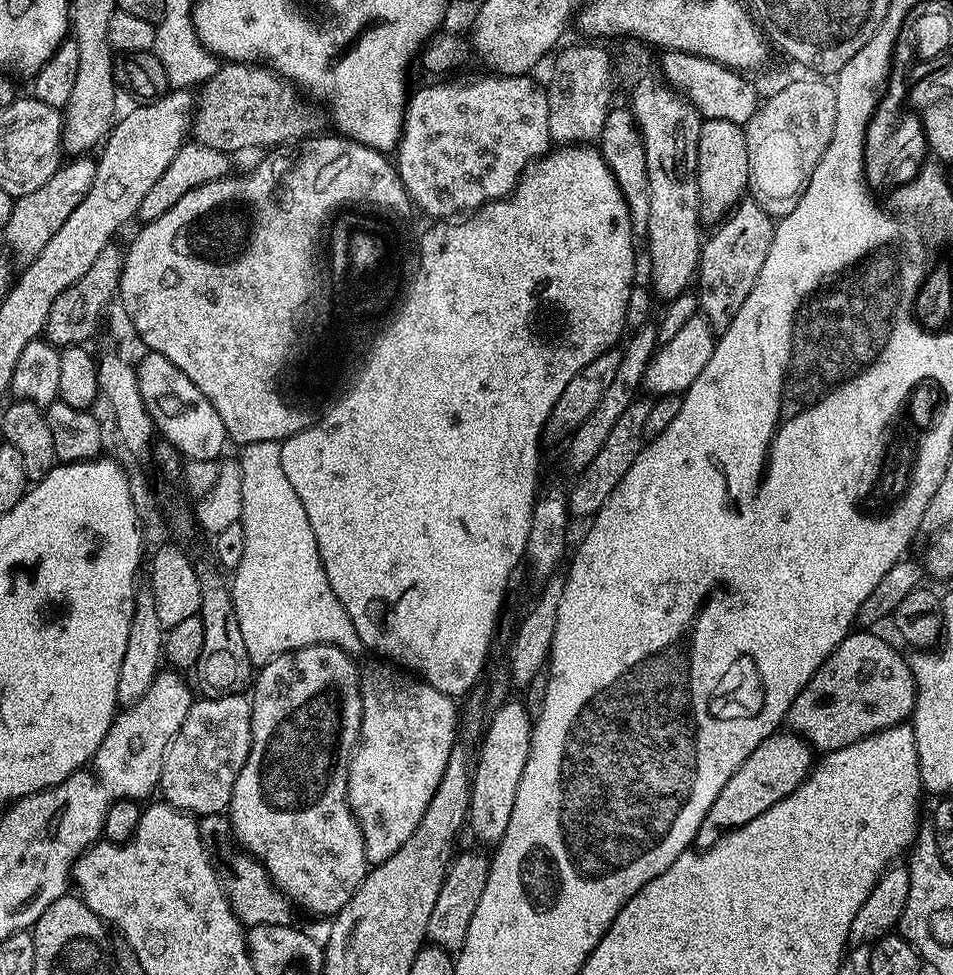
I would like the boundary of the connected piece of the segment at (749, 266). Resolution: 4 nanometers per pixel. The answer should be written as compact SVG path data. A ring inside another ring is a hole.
M745 198L715 225L700 246L698 269L698 308L705 320L717 333L724 332L734 322L734 314L742 310L742 302L750 298L762 262L770 254L770 242L774 242L777 221L758 202Z

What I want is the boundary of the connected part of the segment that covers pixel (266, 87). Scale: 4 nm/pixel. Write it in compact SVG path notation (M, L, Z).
M256 62L225 63L209 80L204 81L199 92L190 136L195 143L205 144L214 150L222 150L229 154L244 152L247 148L271 150L277 146L287 145L289 142L299 142L321 131L320 112L312 105L315 103L305 98L301 89L297 88L291 80L285 80L271 68Z

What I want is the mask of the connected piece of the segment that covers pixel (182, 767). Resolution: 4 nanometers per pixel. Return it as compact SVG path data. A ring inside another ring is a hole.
M247 695L223 696L222 698L196 698L193 699L190 710L186 710L186 718L182 718L182 726L178 726L178 734L170 738L166 746L166 754L162 754L162 770L160 771L160 786L158 789L163 803L172 804L178 810L187 812L197 818L224 812L228 807L230 798L234 794L234 782L238 782L238 774L242 774L242 766L246 766L246 758L250 754L250 742L252 741L252 701Z

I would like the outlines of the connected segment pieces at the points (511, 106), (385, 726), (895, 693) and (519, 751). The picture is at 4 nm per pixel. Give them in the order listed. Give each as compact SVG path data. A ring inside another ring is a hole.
M483 74L477 80L452 80L449 84L444 82L432 82L425 88L420 88L411 93L408 99L408 107L404 110L404 130L400 134L400 142L394 149L394 167L400 173L400 181L408 192L409 201L416 204L428 216L436 216L437 221L444 222L449 218L459 217L461 214L471 214L477 208L483 208L489 200L502 200L511 196L516 189L516 184L521 176L528 171L530 165L539 160L541 156L549 151L550 141L550 114L548 113L548 94L543 83L531 80L531 75L502 76L499 74Z
M391 663L363 665L360 673L360 693L362 694L362 726L360 743L352 754L348 767L348 805L356 815L356 821L364 835L366 858L369 865L386 862L418 830L438 782L450 762L450 750L458 739L458 704L453 697L434 690L419 676Z
M853 630L848 637L833 650L818 666L814 678L802 686L798 698L790 706L786 724L797 736L801 736L807 744L821 753L827 754L834 750L842 750L864 736L873 736L894 725L907 721L916 705L916 679L910 670L907 659L896 653L892 644L887 644L880 636L875 636L872 630Z
M511 698L505 699L500 708L487 721L474 756L472 770L472 794L468 807L467 827L484 844L499 844L510 814L514 811L514 797L518 794L518 782L522 782L522 770L530 758L532 745L532 726L534 718L528 713L528 704L519 704ZM501 707L501 708L500 708ZM484 740L484 741L483 741Z

